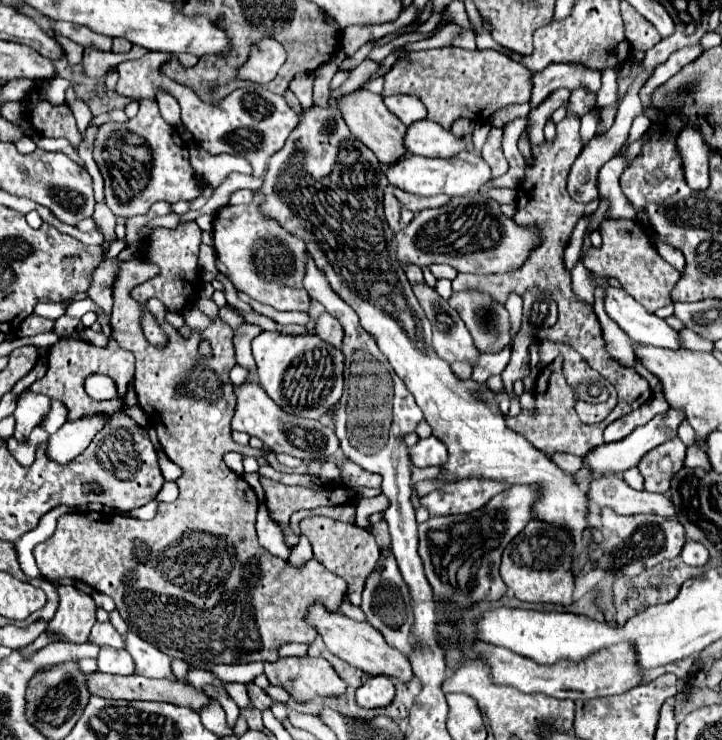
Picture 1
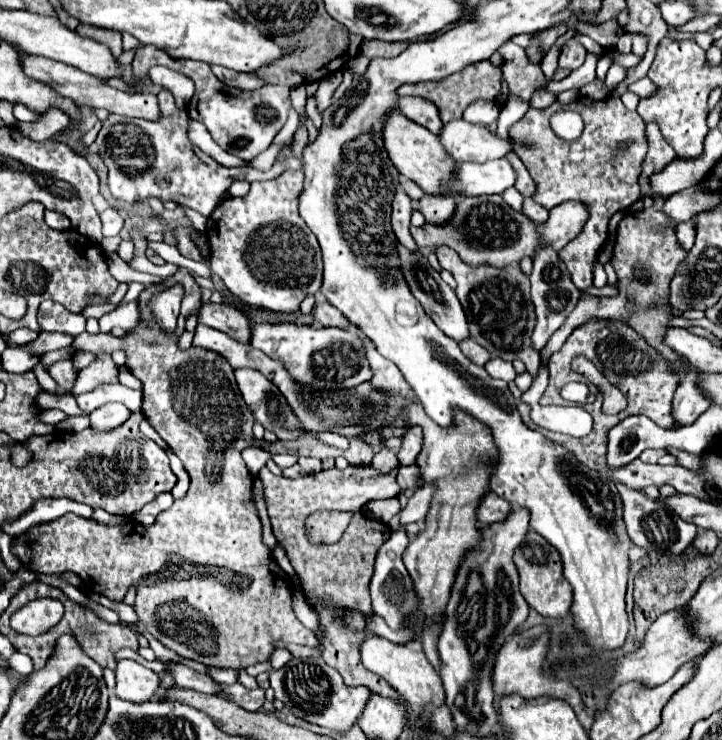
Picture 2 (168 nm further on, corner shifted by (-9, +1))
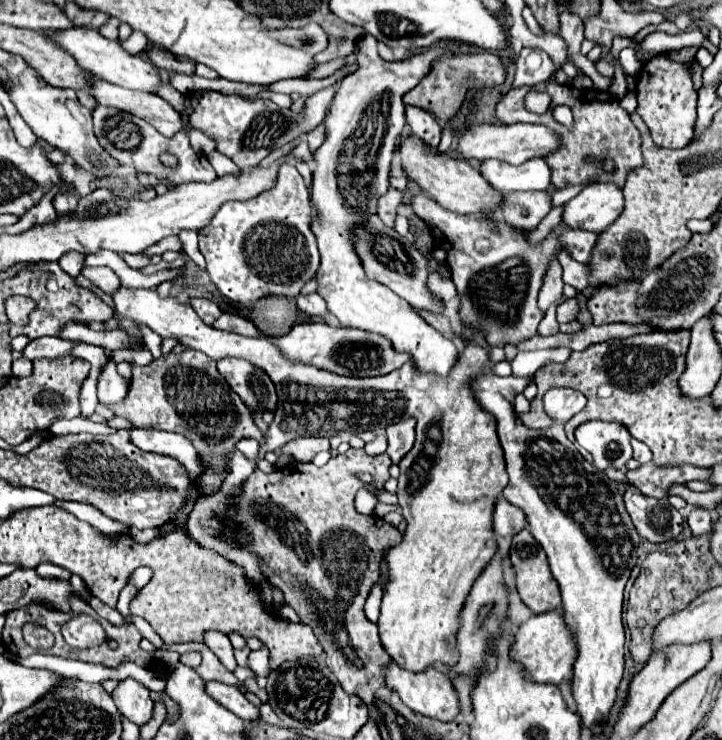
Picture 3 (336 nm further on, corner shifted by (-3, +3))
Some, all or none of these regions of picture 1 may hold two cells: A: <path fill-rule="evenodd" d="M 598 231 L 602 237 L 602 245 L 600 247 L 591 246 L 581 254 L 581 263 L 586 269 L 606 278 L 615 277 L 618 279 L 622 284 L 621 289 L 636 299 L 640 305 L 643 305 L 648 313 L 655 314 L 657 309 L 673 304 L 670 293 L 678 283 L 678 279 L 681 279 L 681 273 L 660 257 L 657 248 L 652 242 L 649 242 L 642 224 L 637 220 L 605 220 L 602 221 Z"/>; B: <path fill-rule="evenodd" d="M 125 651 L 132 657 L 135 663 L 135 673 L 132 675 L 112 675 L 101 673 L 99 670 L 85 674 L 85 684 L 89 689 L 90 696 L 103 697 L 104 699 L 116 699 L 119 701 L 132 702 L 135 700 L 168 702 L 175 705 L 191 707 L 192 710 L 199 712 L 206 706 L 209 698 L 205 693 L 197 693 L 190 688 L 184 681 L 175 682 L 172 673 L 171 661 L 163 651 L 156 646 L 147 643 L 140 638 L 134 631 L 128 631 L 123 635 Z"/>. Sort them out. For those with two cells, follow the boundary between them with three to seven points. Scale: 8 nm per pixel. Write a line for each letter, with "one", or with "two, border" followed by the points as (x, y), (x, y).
A: one
B: two, border (135, 672), (144, 676), (171, 679), (173, 681)

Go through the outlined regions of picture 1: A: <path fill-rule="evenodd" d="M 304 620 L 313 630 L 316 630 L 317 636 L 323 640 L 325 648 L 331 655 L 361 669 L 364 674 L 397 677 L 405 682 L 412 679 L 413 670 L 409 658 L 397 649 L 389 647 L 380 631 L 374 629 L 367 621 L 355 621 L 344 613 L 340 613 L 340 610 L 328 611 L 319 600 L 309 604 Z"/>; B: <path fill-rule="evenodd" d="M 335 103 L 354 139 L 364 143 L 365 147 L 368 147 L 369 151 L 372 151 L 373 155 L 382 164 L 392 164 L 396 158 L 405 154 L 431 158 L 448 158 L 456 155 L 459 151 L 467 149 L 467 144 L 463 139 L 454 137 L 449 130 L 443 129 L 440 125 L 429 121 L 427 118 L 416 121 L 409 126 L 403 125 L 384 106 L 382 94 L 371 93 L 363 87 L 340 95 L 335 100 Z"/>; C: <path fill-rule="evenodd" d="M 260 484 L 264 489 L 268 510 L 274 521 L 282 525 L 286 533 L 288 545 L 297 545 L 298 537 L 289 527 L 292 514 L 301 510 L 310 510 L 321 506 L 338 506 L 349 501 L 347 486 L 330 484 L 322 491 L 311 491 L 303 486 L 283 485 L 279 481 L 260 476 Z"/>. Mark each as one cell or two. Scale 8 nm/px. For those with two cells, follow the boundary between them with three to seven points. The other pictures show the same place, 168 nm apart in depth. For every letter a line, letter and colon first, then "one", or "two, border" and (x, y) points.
A: one
B: two, border (407, 126), (402, 135), (403, 149), (407, 153)
C: one

